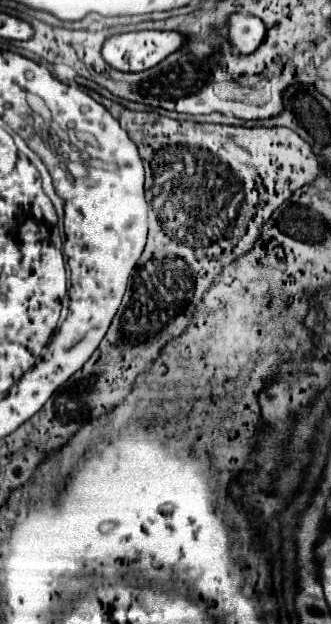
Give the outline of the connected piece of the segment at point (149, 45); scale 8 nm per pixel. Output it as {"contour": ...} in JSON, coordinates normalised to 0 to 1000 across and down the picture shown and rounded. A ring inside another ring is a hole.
{"contour":[[[393,50],[314,66],[314,98],[375,117],[411,117],[477,104],[508,85],[532,82],[556,59],[532,50]]]}

